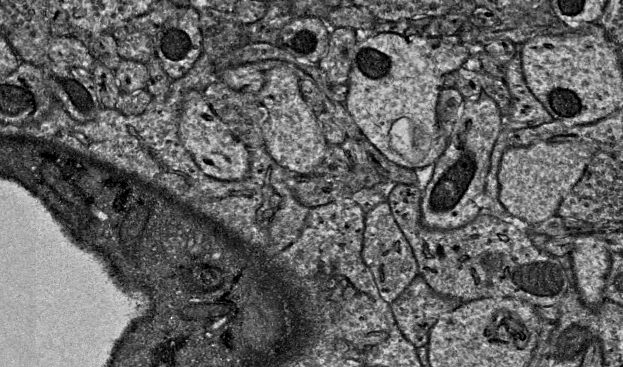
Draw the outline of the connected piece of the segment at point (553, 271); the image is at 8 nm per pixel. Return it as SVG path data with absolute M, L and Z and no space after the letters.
M516 45L515 56L513 57L511 61L509 61L505 65L506 76L505 76L504 81L507 84L508 89L510 91L512 104L511 104L511 109L508 116L504 117L504 127L499 134L499 138L497 138L496 140L496 143L493 147L493 150L490 156L490 168L486 177L485 189L483 191L483 194L480 196L480 214L472 222L460 228L451 229L451 230L430 229L430 228L427 228L422 223L422 220L421 220L421 200L422 200L423 192L420 191L417 187L415 187L414 185L396 184L395 187L391 189L388 199L387 199L390 209L391 209L391 213L398 227L400 228L401 232L405 236L406 240L408 241L413 251L414 257L417 262L418 275L421 275L423 279L425 280L425 282L427 283L427 285L437 294L445 296L445 297L457 299L461 301L462 304L465 302L482 299L482 298L515 298L515 299L519 299L524 302L527 302L533 305L534 307L558 307L558 304L561 301L561 299L565 296L565 294L569 290L571 290L571 280L569 280L566 274L566 271L564 270L564 268L562 267L559 261L561 257L550 256L544 251L537 249L531 242L530 237L527 233L527 230L530 227L527 226L522 221L520 221L519 219L509 215L499 201L498 171L499 171L502 155L504 151L509 147L508 146L509 130L518 130L518 129L523 129L523 128L536 127L545 123L550 123L554 120L552 115L546 110L543 104L532 94L532 92L530 91L530 89L528 88L526 84L525 77L523 74L523 68L522 68L521 47L522 45Z

